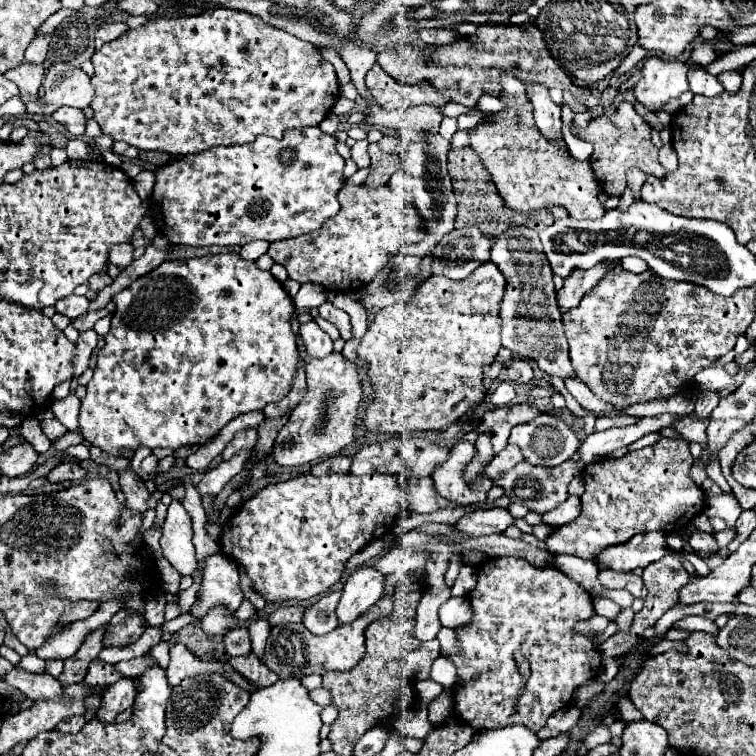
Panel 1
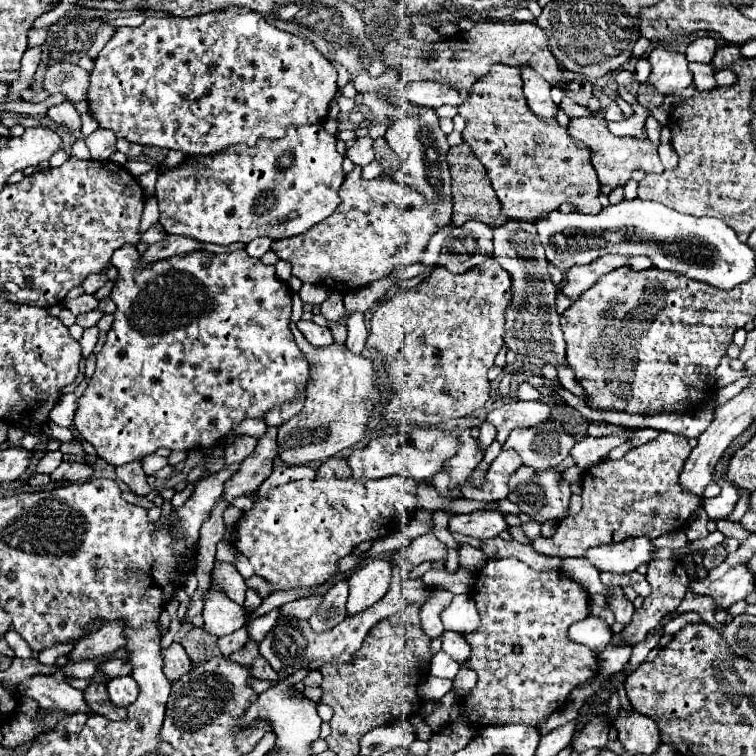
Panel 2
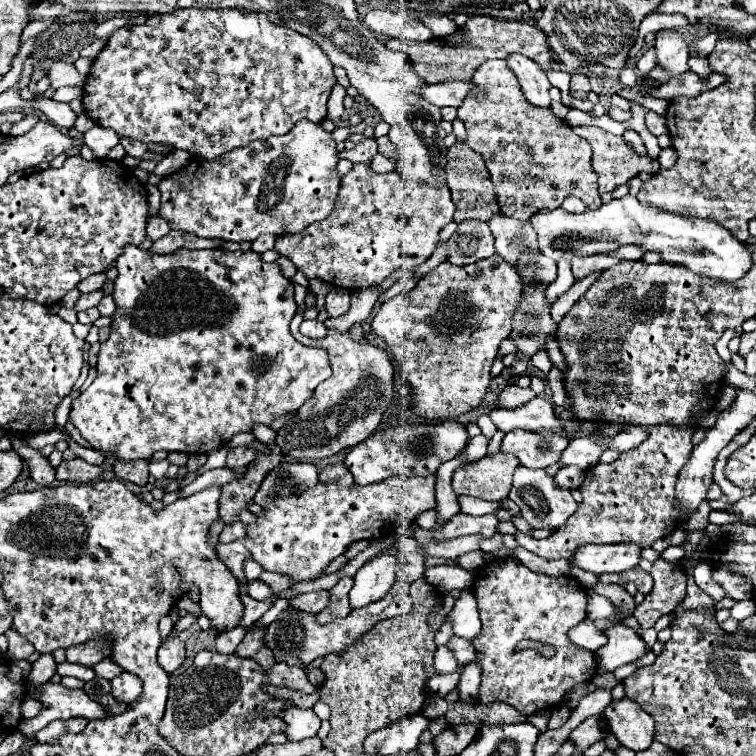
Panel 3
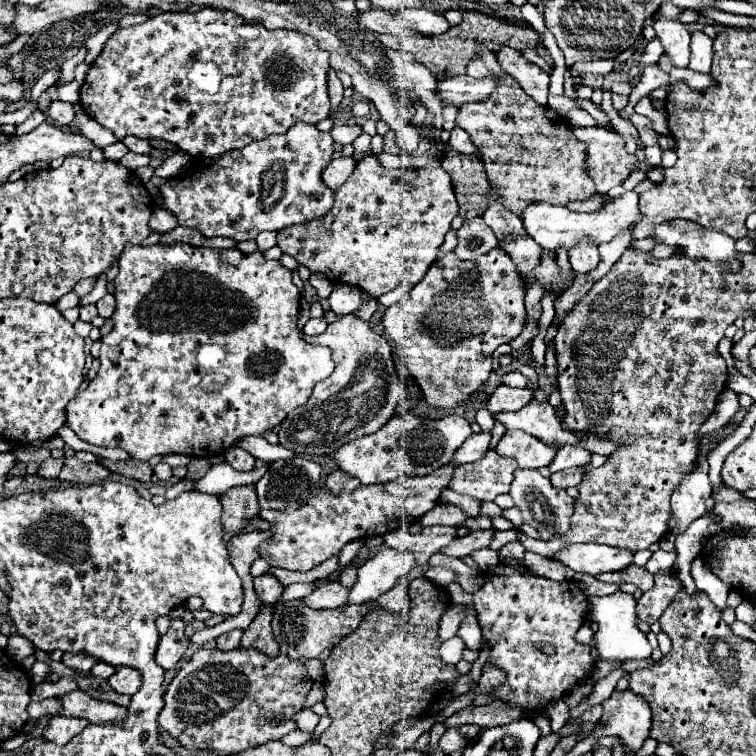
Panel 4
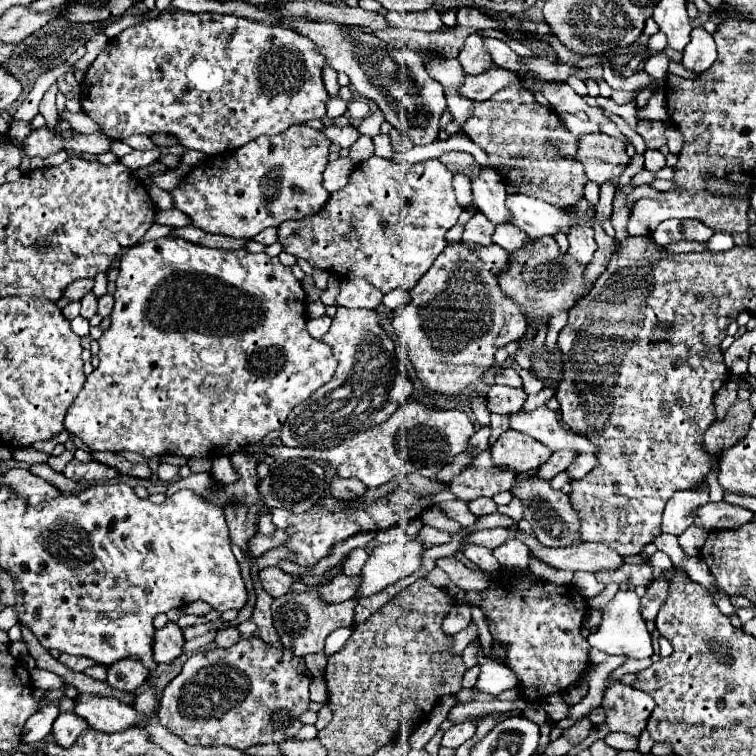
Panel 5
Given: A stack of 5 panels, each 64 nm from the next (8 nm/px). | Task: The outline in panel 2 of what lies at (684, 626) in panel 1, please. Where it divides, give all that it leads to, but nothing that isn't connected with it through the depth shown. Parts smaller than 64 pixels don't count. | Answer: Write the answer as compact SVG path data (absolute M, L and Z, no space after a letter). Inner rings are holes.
M696 612L683 613L674 619L672 619L664 627L664 634L676 634L679 632L686 624L696 623L703 621L701 616Z

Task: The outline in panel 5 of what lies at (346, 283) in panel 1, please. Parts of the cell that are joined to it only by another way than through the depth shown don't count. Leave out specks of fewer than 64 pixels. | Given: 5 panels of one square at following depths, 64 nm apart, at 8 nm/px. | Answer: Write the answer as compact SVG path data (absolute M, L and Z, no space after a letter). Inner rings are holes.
M372 156L354 168L348 184L342 190L332 192L320 212L306 216L304 220L288 220L280 224L278 240L284 246L284 252L304 258L312 268L322 268L326 272L332 272L334 268L334 272L342 278L364 276L382 292L390 292L394 288L412 290L444 250L444 234L456 224L458 214L462 214L462 206L456 202L450 180L452 172L448 172L440 160L402 166L392 160Z

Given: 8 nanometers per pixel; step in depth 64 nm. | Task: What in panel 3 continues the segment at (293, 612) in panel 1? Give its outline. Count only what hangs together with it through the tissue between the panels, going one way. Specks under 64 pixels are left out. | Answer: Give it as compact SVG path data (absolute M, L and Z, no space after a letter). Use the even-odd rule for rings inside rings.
M320 590L320 592L308 592L308 594L300 594L296 598L292 598L290 602L294 608L304 610L304 612L312 612L318 614L328 606L328 590Z

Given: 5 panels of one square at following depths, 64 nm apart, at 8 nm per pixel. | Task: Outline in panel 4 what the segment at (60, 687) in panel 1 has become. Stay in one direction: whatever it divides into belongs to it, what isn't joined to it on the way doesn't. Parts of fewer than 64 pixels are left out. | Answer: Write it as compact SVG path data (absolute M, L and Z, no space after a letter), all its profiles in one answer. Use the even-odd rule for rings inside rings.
M82 690L62 696L62 702L64 702L64 710L62 710L64 716L84 718L90 724L114 724L118 720L124 720L124 716L128 716L128 708L112 702L94 700Z

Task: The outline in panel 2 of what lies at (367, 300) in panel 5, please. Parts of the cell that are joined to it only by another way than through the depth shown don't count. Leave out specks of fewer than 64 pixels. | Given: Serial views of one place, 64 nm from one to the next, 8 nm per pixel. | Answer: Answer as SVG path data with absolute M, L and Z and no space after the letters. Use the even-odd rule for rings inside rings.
M332 292L324 302L322 302L322 314L326 320L338 320L344 316L344 298L338 292Z

